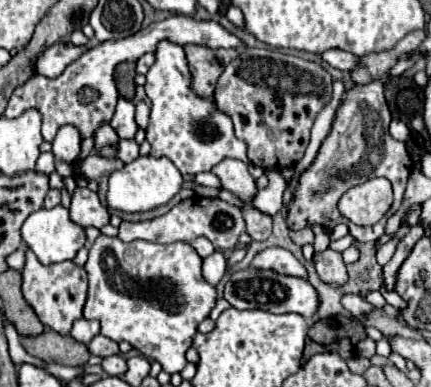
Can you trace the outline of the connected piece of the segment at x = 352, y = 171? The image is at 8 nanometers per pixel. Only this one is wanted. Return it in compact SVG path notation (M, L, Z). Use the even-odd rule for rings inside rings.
M371 81L365 85L353 85L351 89L345 91L341 105L337 107L333 125L329 135L323 139L319 153L315 161L305 169L305 173L299 177L297 187L293 187L293 197L287 205L287 217L285 223L291 231L301 231L305 227L321 225L327 231L333 231L333 227L345 223L349 227L349 235L355 237L359 243L371 241L371 235L383 235L387 219L401 207L403 195L405 195L405 185L413 169L413 159L405 149L405 143L395 141L389 137L389 121L391 113L383 97L383 83L381 81ZM373 177L385 177L393 185L395 201L377 225L371 227L355 227L347 219L341 217L337 211L337 201L343 191L357 183L365 183Z

